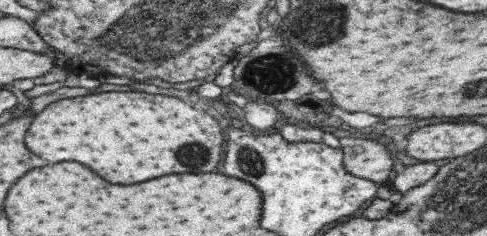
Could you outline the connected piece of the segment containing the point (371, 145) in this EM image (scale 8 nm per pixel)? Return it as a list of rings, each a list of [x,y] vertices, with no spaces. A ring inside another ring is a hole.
[[[340,134],[340,146],[344,152],[344,165],[355,176],[376,183],[393,175],[393,158],[388,146],[381,140],[352,137]]]

